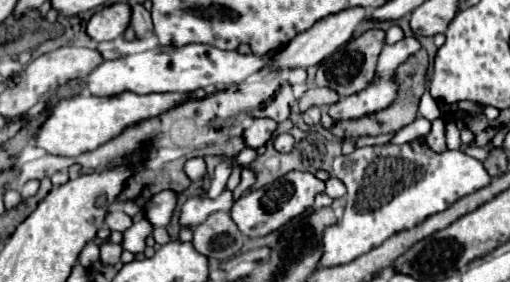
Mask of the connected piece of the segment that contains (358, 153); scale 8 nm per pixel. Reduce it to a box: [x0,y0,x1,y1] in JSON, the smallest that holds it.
[320,142,490,266]

